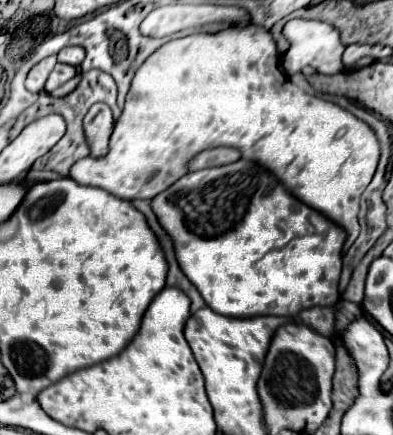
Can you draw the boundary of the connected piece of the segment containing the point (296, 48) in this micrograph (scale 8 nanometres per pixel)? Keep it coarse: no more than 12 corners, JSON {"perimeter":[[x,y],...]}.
{"perimeter":[[291,19],[283,27],[287,75],[313,67],[343,71],[345,47],[329,23]]}

